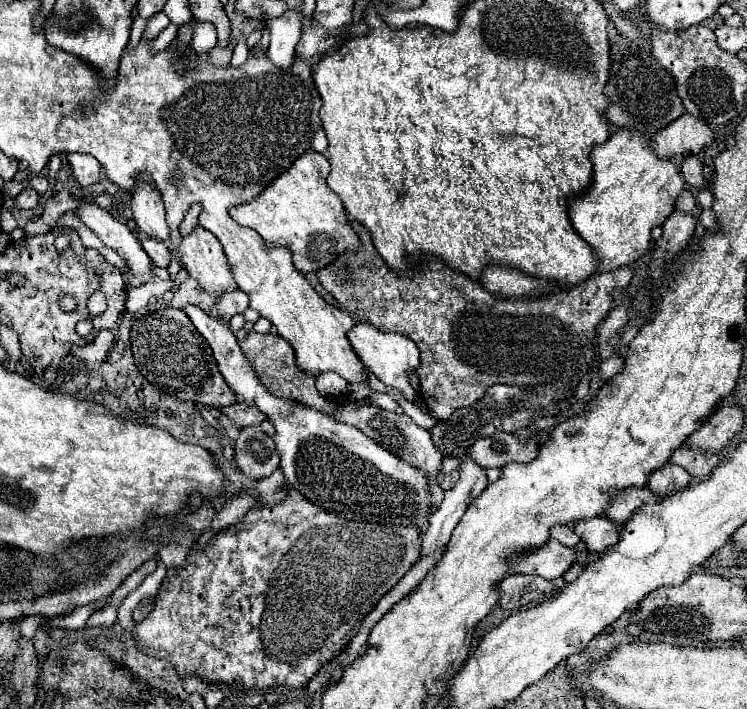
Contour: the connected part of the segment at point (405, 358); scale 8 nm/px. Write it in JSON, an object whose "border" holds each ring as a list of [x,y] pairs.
{"border":[[[358,323],[348,331],[348,341],[372,375],[376,375],[384,385],[400,389],[409,402],[415,400],[417,392],[408,383],[406,369],[418,369],[418,347],[406,335],[382,333],[370,323]]]}

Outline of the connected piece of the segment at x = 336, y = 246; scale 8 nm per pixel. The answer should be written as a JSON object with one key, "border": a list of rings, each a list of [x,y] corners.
{"border":[[[306,151],[286,173],[274,179],[260,193],[260,197],[252,199],[250,203],[232,207],[230,215],[238,225],[246,225],[258,231],[270,247],[284,245],[292,249],[294,267],[302,273],[320,271],[344,251],[360,249],[360,237],[350,225],[342,201],[326,185],[328,173],[328,159],[322,153]]]}

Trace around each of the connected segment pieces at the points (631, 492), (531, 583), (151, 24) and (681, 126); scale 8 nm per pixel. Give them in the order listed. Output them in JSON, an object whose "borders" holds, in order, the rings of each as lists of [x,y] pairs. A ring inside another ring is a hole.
{"borders":[[[[630,487],[614,497],[614,501],[610,503],[604,515],[608,515],[608,519],[614,523],[626,523],[636,509],[640,509],[646,503],[656,503],[656,501],[658,497],[648,487]]],[[[510,575],[500,581],[500,607],[520,609],[532,601],[540,601],[542,595],[554,591],[552,583],[538,575]]],[[[156,13],[156,15],[152,15],[150,19],[148,19],[148,27],[144,29],[144,39],[154,39],[160,31],[164,31],[166,27],[168,27],[168,23],[170,23],[170,19],[164,15],[164,13]]],[[[688,113],[680,115],[654,137],[654,149],[660,157],[676,157],[688,153],[696,155],[708,143],[712,143],[710,127]]]]}

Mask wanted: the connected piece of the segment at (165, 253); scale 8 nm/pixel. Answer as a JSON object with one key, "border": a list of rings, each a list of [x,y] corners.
{"border":[[[144,239],[144,241],[142,241],[142,247],[144,247],[144,251],[148,253],[148,257],[152,259],[152,263],[154,263],[156,267],[168,267],[168,263],[170,263],[170,259],[172,259],[172,253],[170,253],[170,249],[166,247],[166,243],[154,241],[154,239]]]}

